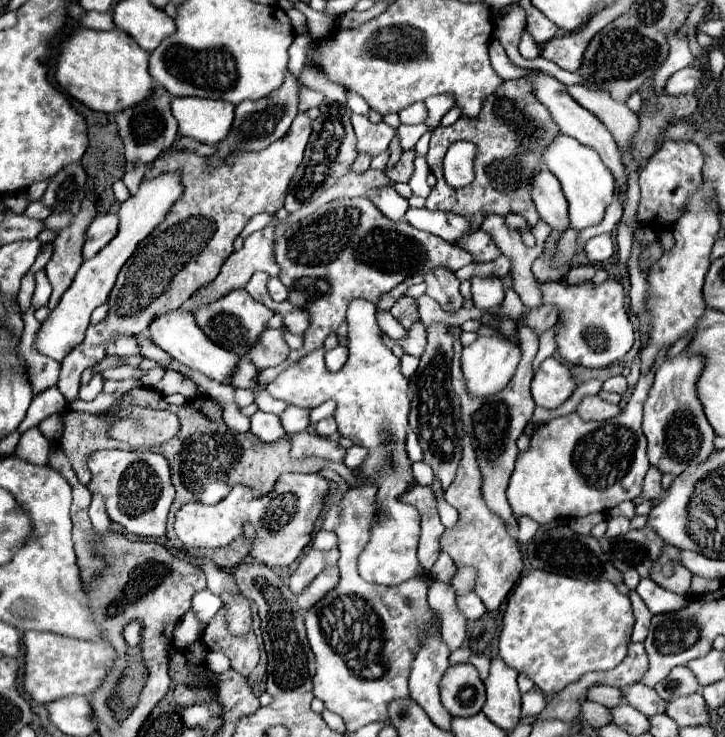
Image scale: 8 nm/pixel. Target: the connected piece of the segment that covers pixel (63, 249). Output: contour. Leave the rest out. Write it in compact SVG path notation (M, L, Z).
M86 197L82 201L80 213L72 219L68 227L64 227L56 241L54 241L54 255L50 259L50 267L46 265L46 275L52 283L52 295L48 307L54 309L60 303L62 293L70 287L74 281L76 271L82 265L82 243L86 241L86 229L92 223L92 219L98 215L98 199Z

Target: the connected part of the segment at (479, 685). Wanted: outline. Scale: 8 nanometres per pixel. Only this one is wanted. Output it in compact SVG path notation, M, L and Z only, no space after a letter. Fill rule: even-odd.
M470 663L450 665L440 681L442 705L450 715L476 715L484 705L484 683Z

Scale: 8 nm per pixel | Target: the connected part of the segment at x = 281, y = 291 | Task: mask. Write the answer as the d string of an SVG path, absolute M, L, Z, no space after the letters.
M270 279L268 281L268 291L270 291L270 297L274 301L286 301L288 299L288 291L286 287L280 283L280 279Z

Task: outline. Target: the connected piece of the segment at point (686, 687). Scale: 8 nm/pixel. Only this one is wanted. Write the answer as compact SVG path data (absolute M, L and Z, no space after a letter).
M674 667L666 679L656 683L654 689L664 701L668 701L678 695L690 695L690 693L698 691L700 685L696 683L696 677L692 675L692 671L688 667Z

